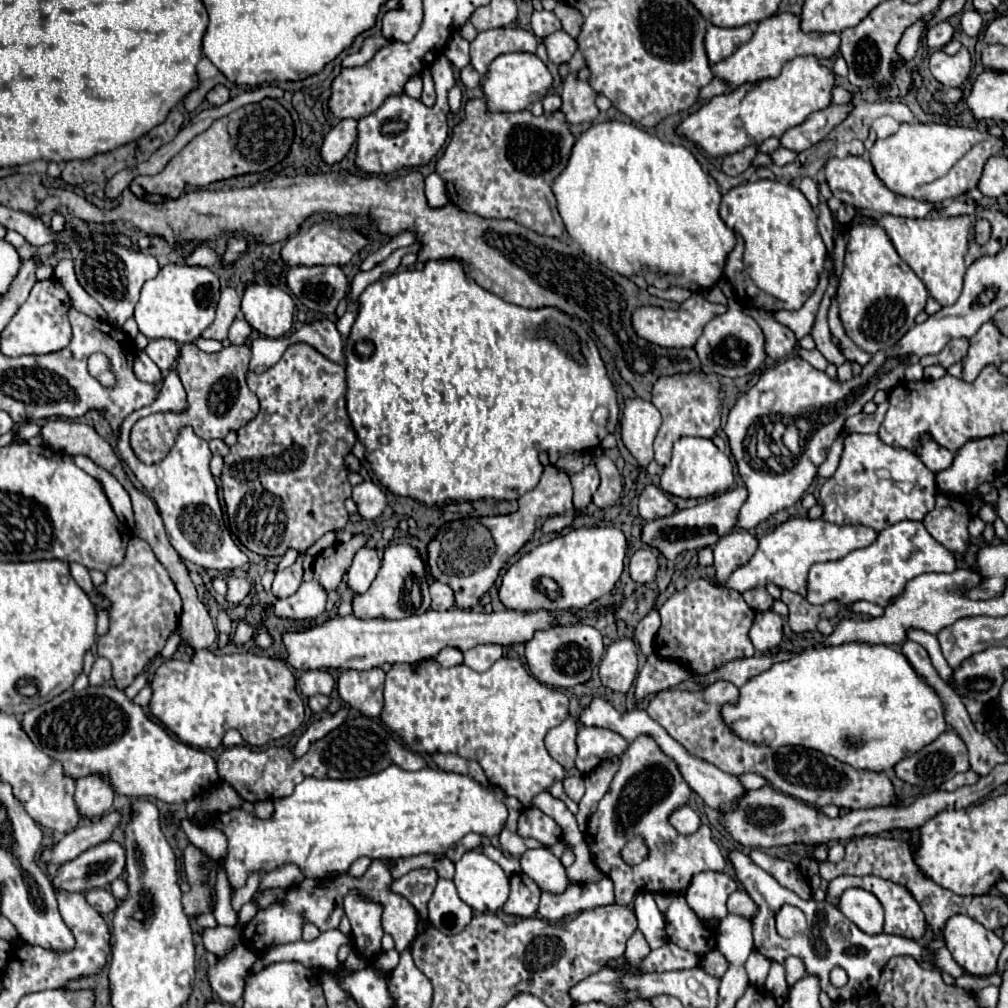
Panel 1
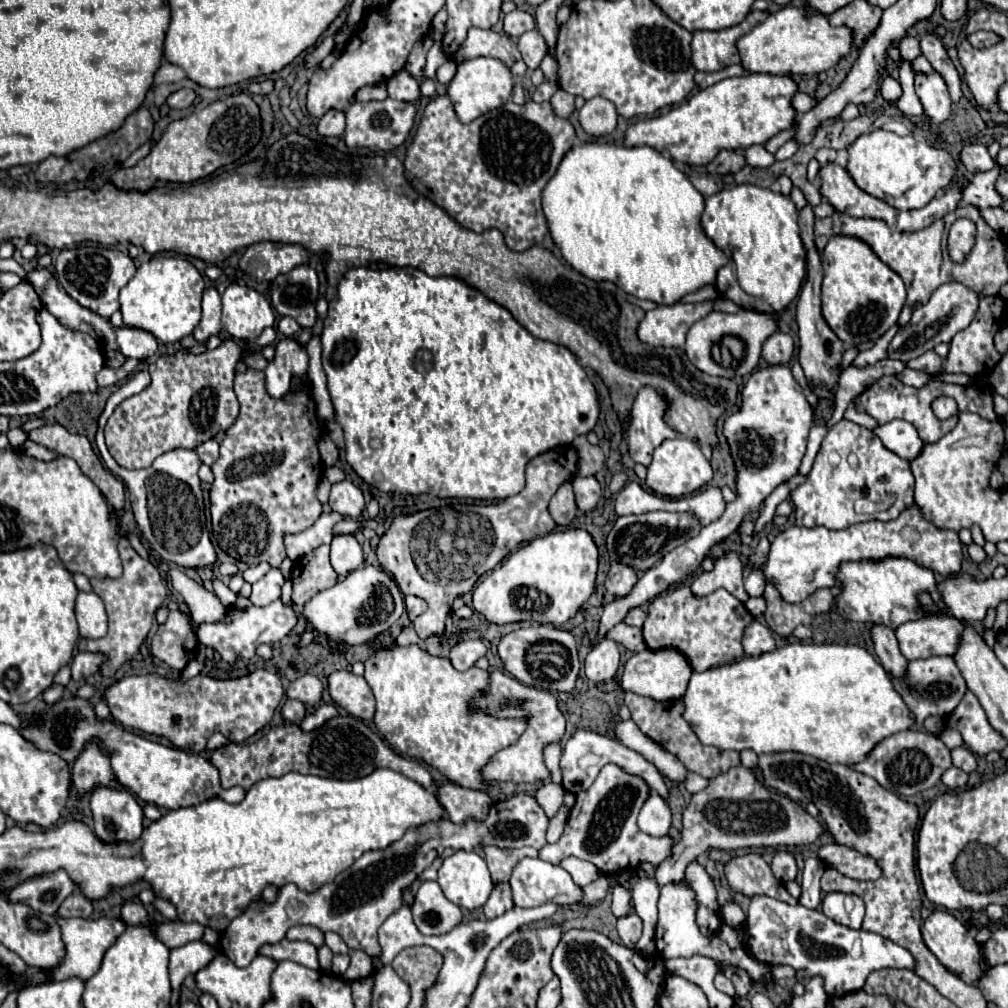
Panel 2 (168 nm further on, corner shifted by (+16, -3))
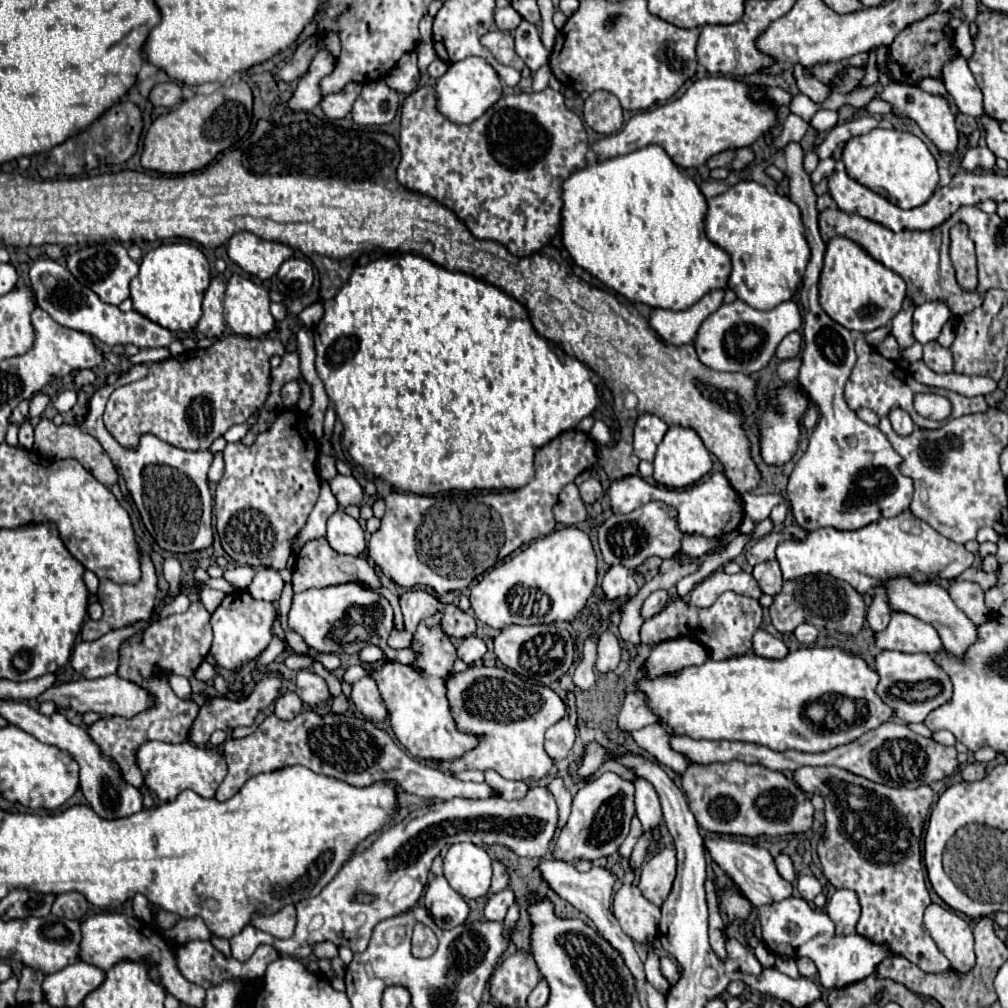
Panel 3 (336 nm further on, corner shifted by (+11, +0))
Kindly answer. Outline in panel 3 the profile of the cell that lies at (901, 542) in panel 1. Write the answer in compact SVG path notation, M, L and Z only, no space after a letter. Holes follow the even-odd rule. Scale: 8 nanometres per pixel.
M895 576L885 580L885 592L887 592L887 602L893 612L905 612L911 614L923 622L929 622L937 628L945 650L957 658L963 658L967 650L977 642L977 624L973 624L963 610L957 608L953 598L949 596L947 588L939 586L937 582L915 582L909 576Z

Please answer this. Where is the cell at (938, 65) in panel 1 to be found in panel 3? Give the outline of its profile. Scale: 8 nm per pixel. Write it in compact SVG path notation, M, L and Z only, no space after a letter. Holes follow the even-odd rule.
M893 82L889 84L879 98L887 100L893 106L893 114L901 116L907 114L911 120L915 120L921 130L927 134L929 140L935 142L935 146L943 152L953 152L957 148L957 128L955 128L955 112L951 108L949 98L941 96L941 94L929 94L925 90L921 90L919 86L909 86L909 84L901 84L901 82Z

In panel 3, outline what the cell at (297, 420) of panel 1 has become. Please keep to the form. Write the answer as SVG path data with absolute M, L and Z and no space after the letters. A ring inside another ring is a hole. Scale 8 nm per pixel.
M287 408L277 414L275 422L261 434L257 434L251 446L243 442L227 444L223 450L225 474L215 490L215 528L221 538L225 552L239 564L249 564L253 568L267 566L281 570L285 568L291 546L289 538L295 536L307 522L313 506L319 498L319 476L315 472L315 462L319 456L319 446L307 430L307 418L303 412Z

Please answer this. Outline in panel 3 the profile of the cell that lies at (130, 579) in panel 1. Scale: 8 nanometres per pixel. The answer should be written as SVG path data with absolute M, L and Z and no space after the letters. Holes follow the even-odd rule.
M139 552L139 562L141 562L141 580L137 584L115 584L107 578L99 580L99 590L97 590L97 596L99 596L99 602L103 606L103 618L99 622L87 622L83 624L83 630L81 630L81 638L87 640L87 642L93 642L93 640L99 640L103 634L111 632L111 630L119 630L119 628L125 628L133 622L149 622L151 616L153 616L153 608L155 608L155 596L157 596L157 574L155 574L155 566L151 562L151 556L145 554L145 552Z

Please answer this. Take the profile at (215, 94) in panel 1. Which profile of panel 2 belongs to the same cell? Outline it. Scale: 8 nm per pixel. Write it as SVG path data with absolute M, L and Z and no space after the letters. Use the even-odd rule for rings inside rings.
M178 89L166 97L166 105L172 109L188 109L196 99L196 93L192 89Z

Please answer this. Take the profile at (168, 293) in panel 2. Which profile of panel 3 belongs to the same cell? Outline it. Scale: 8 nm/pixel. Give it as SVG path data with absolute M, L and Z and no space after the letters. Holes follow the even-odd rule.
M185 242L161 244L141 258L141 270L131 280L133 310L175 334L189 332L201 318L201 302L209 280L209 262L199 248Z

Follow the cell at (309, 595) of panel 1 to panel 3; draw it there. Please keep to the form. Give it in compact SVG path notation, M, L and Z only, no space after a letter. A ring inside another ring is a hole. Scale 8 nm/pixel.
M249 592L227 594L221 606L211 616L211 626L213 626L211 654L217 658L217 666L233 670L255 660L269 646L269 640L273 638L275 620L277 620L277 608L273 604L253 600Z

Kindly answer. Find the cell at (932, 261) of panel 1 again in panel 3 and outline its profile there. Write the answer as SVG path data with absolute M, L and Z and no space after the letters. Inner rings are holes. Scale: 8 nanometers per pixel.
M827 208L819 214L819 228L821 228L821 238L827 242L833 236L845 236L853 242L857 242L861 248L869 252L875 260L885 264L889 270L897 272L905 284L907 284L907 296L915 306L925 304L929 300L937 300L941 294L939 288L939 246L941 246L941 230L933 228L927 232L917 232L917 230L903 230L903 232L893 232L873 220L867 220L859 214L847 214L839 208Z

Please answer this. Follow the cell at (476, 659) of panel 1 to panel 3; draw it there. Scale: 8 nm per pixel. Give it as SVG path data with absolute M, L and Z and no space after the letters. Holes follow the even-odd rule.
M467 636L459 642L459 648L457 648L457 654L463 662L467 664L473 664L473 662L479 662L483 658L483 654L487 652L487 646L483 642L483 638L479 636Z

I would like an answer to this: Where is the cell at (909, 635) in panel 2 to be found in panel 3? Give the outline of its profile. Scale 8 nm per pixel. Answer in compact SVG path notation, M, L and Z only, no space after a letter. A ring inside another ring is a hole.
M893 612L889 628L885 632L875 634L875 644L881 650L899 650L899 652L927 652L937 654L943 650L943 642L939 632L905 612Z

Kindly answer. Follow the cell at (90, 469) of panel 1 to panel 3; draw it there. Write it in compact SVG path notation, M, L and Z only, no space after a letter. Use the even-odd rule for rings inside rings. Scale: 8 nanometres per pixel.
M25 422L21 428L19 428L19 444L25 448L25 450L31 450L33 448L33 426L29 422Z

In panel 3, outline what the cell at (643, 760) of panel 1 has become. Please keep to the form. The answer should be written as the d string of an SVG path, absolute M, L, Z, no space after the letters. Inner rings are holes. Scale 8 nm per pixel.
M603 772L599 778L589 780L573 800L573 810L567 826L561 830L553 846L553 856L565 862L609 858L619 850L631 830L635 816L635 784L615 772Z

